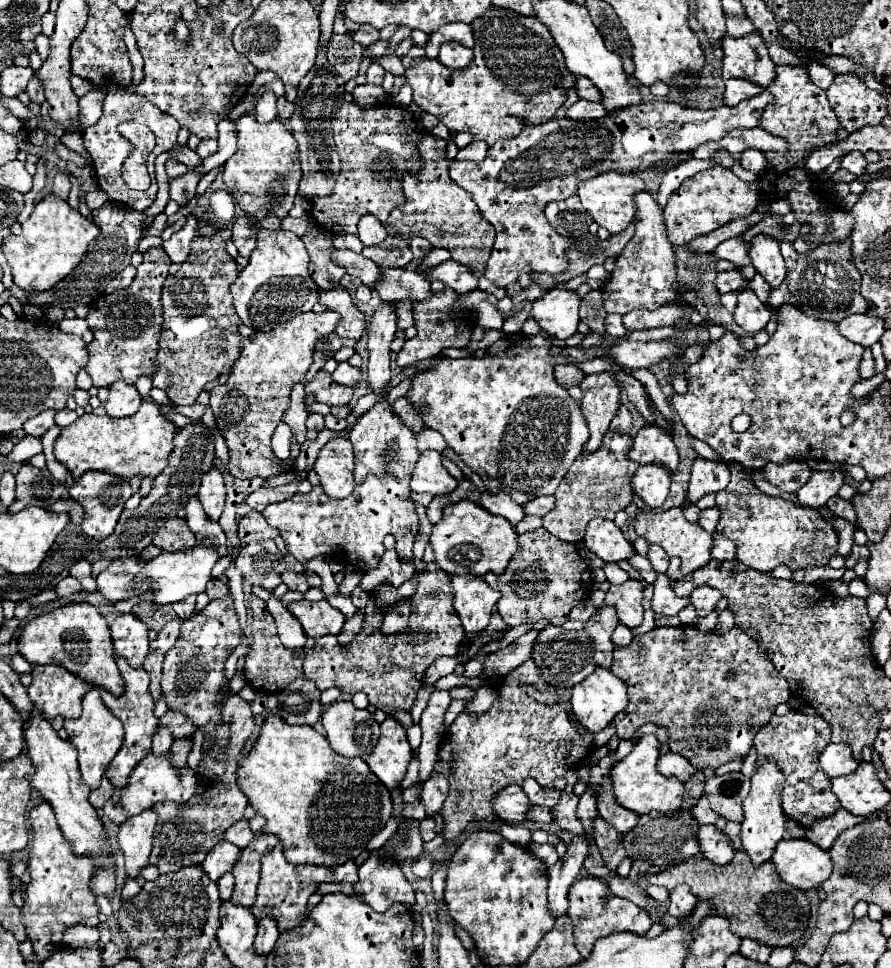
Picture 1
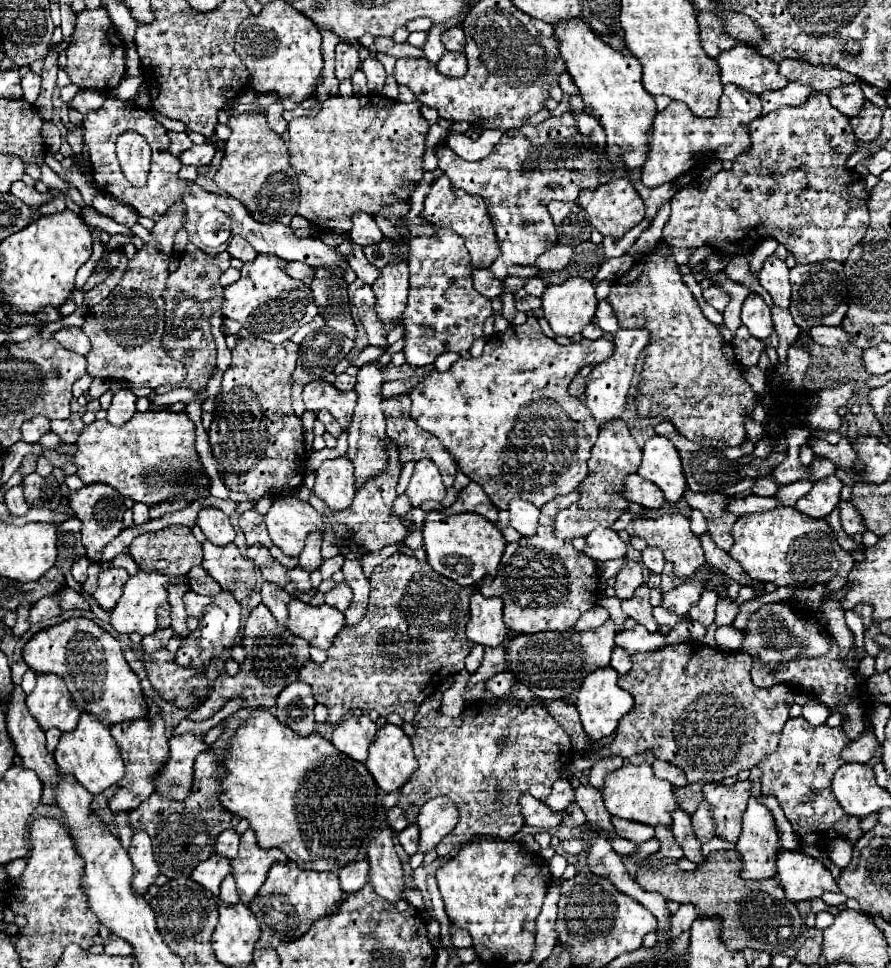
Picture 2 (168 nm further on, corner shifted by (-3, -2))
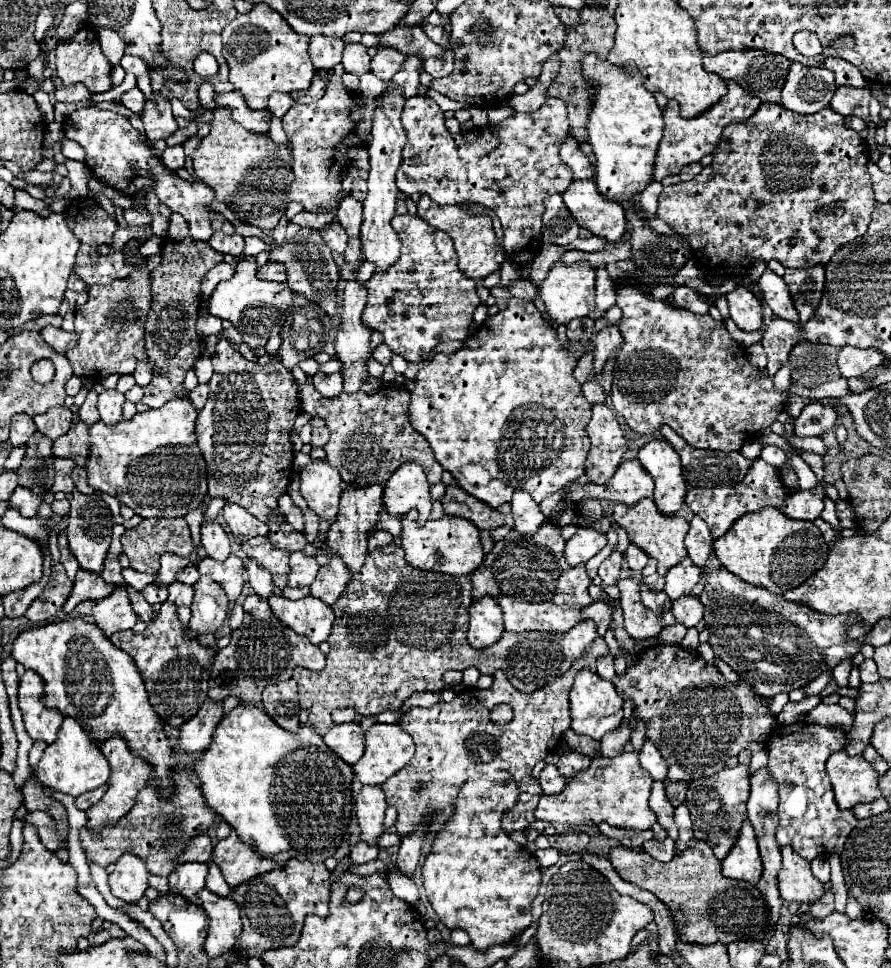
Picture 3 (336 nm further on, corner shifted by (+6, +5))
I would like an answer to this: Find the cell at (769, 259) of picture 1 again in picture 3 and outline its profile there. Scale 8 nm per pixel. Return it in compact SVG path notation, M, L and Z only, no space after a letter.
M767 270L759 278L759 286L763 290L767 306L773 310L773 314L777 318L783 318L783 320L789 320L789 322L799 322L799 314L797 314L793 300L789 296L789 288L787 288L787 284L783 282L781 276Z

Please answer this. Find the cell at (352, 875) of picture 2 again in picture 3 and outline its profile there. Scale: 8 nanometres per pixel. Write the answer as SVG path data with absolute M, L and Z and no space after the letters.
M357 842L355 846L351 846L351 862L353 864L363 864L363 862L371 862L375 860L379 854L377 846L371 846L367 842Z

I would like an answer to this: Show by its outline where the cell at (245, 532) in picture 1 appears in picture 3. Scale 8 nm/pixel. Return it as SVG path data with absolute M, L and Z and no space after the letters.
M225 504L223 518L237 544L243 544L253 536L267 536L269 532L269 526L265 522L257 520L255 516L249 516L249 512L245 512L243 508L237 508L235 504Z

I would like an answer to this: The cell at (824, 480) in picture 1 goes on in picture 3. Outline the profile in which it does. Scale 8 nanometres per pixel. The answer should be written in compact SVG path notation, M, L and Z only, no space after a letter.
M817 484L815 490L797 490L785 498L785 502L779 510L793 520L813 522L823 512L823 496L825 496L825 492L823 492L821 484Z

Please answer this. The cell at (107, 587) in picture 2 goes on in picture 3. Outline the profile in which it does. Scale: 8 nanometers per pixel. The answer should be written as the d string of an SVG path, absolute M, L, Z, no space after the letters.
M79 570L75 576L75 586L63 604L63 612L71 614L73 608L83 600L103 600L107 598L115 588L111 584L105 584L105 580L99 574L91 574L85 570Z

